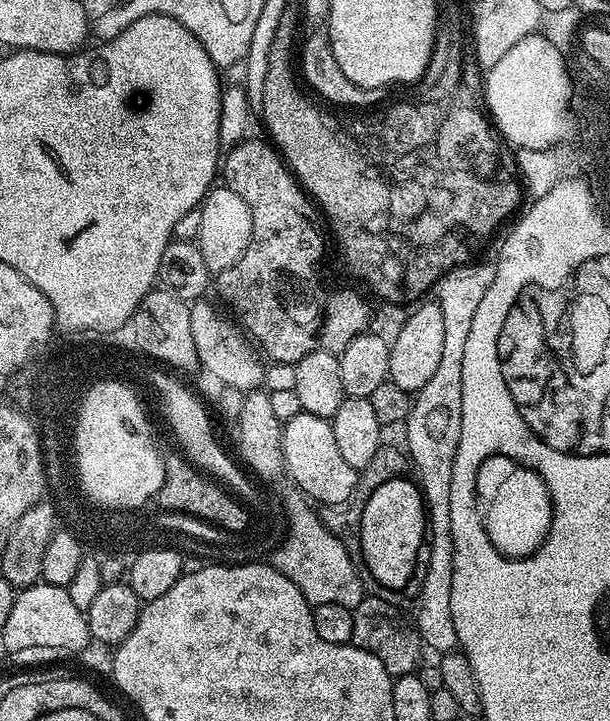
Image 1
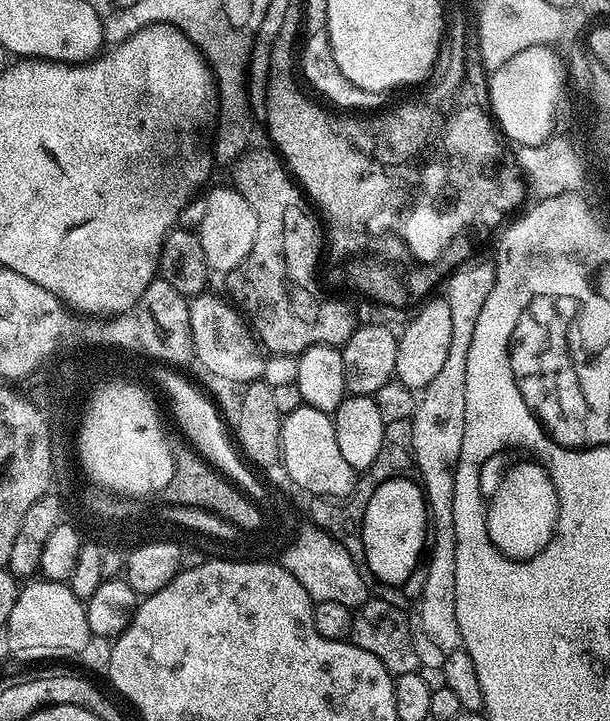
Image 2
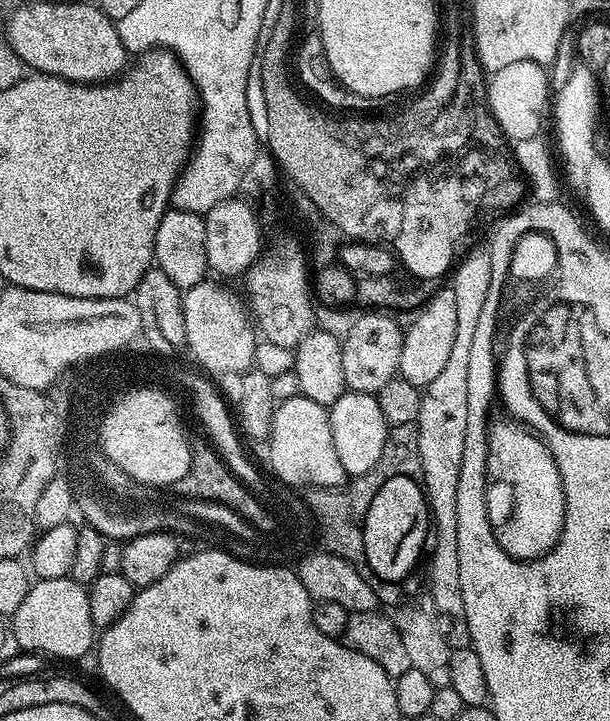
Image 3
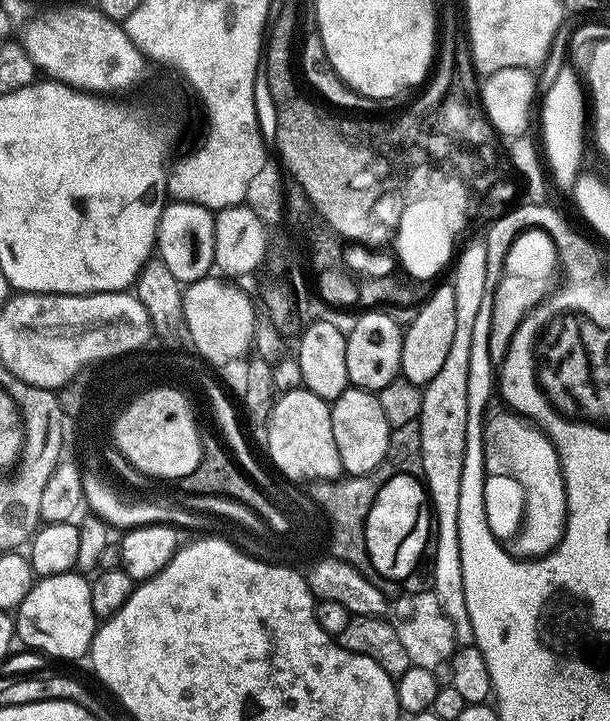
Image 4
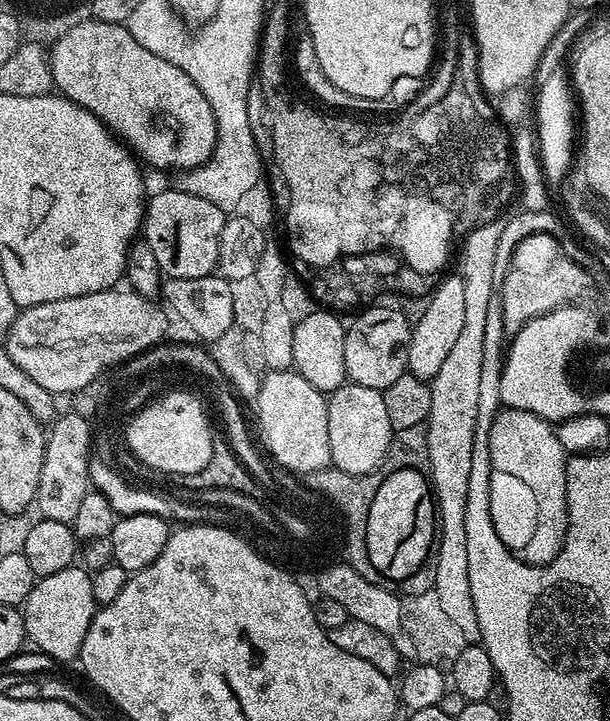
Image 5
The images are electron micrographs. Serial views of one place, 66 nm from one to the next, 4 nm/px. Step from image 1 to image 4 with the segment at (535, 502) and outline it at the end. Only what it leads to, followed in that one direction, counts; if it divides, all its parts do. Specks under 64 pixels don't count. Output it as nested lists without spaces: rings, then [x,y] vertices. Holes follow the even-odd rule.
[[[503,411],[493,417],[491,415],[484,424],[485,473],[506,474],[522,484],[526,494],[524,523],[509,543],[508,550],[517,559],[539,559],[552,552],[564,536],[568,495],[560,456],[539,427],[532,425],[519,413]]]

